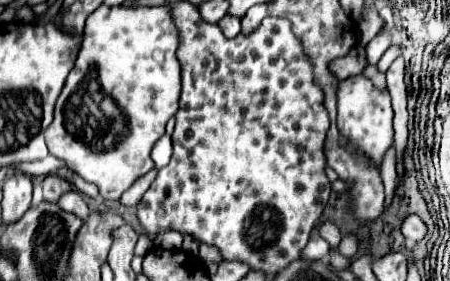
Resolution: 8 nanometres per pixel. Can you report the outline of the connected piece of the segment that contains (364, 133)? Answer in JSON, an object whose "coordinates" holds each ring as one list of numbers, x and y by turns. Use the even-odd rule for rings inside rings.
{"coordinates":[[359,75,359,77,349,77,339,83,337,91,339,103,337,103,337,125,341,131,341,141,357,145,365,155,381,163,387,147,393,141,393,109,391,109,391,99,387,91,377,91,371,83,371,79]]}

